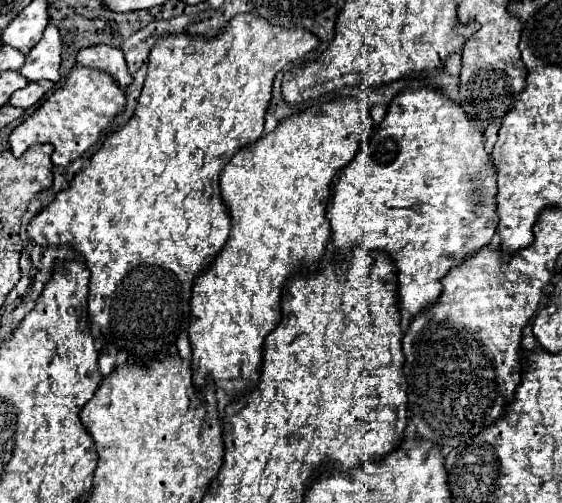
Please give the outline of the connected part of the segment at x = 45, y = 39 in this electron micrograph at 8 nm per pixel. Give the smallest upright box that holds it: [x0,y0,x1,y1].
[20,25,62,83]

